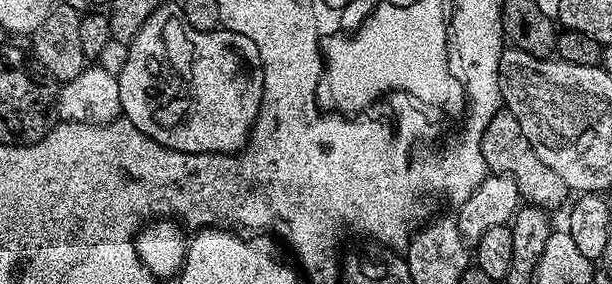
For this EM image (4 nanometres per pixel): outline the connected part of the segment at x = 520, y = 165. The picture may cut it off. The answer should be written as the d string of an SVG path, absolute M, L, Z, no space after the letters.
M505 108L492 116L492 120L488 120L488 128L484 128L480 162L487 166L487 171L508 174L514 178L519 199L523 203L538 206L547 212L554 212L557 206L567 205L568 187L564 180L560 180L560 176L556 176L556 172L552 172L552 168L548 168L548 164L544 164L540 156L536 156L536 148L528 144L528 136L524 136L516 116L512 116Z

